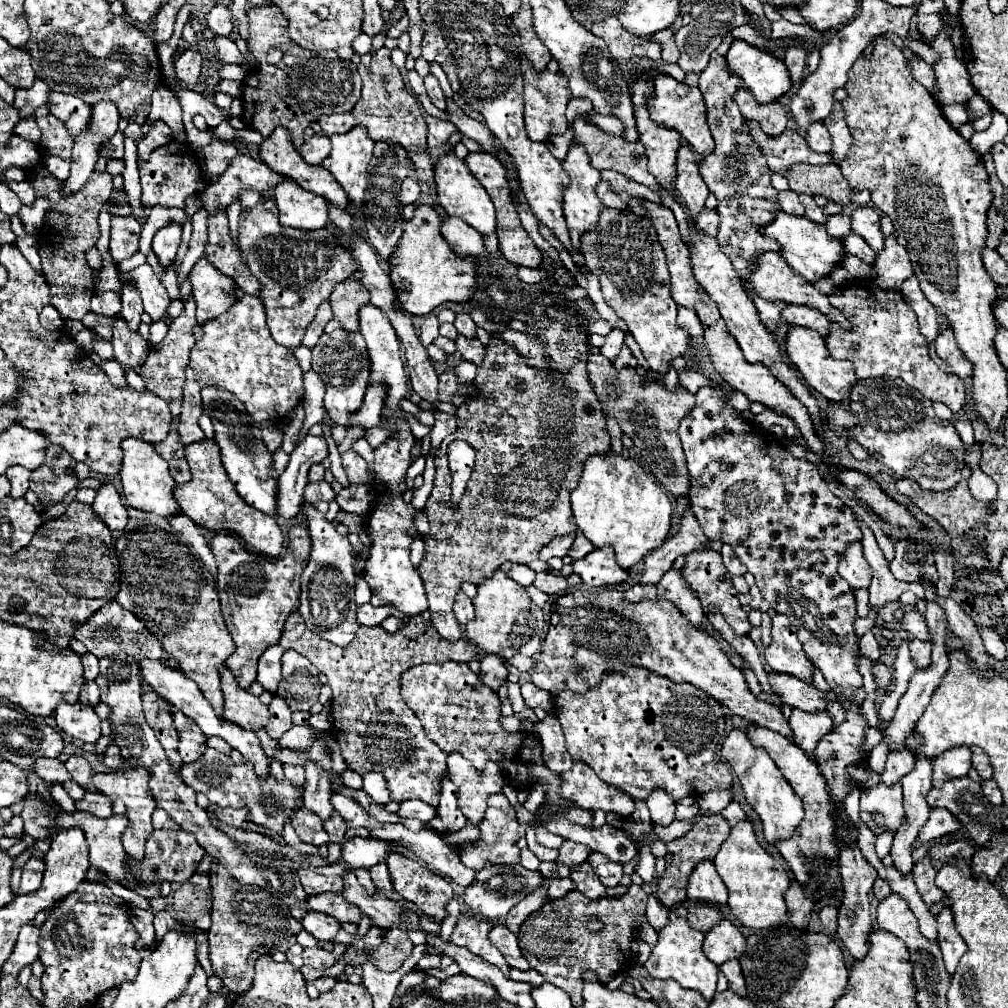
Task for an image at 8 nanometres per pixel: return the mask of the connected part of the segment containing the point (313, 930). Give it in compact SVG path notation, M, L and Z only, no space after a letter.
M307 911L301 925L319 941L333 941L333 937L341 931L341 923L337 919L325 913L317 913L317 911Z

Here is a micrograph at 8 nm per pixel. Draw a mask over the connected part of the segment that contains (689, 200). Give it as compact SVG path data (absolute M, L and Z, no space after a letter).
M683 143L677 151L677 173L677 191L685 199L685 205L693 217L697 217L705 205L709 189L699 175L699 157L687 143Z

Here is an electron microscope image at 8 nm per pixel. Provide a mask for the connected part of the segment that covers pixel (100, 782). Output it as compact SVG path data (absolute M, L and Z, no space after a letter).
M131 767L131 769L119 769L119 771L111 771L111 773L95 773L93 775L93 785L97 787L97 791L105 793L107 797L119 797L127 807L129 825L123 833L123 847L125 847L127 855L135 861L141 861L145 857L145 841L153 833L151 815L157 809L157 801L151 795L149 779L151 779L151 773L145 767Z

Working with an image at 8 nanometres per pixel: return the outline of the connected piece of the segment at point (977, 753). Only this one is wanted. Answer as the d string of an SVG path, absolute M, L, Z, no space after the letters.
M971 747L971 753L973 753L973 761L971 761L973 763L973 769L979 773L981 779L989 779L991 773L993 773L993 769L989 765L987 755L979 747Z

